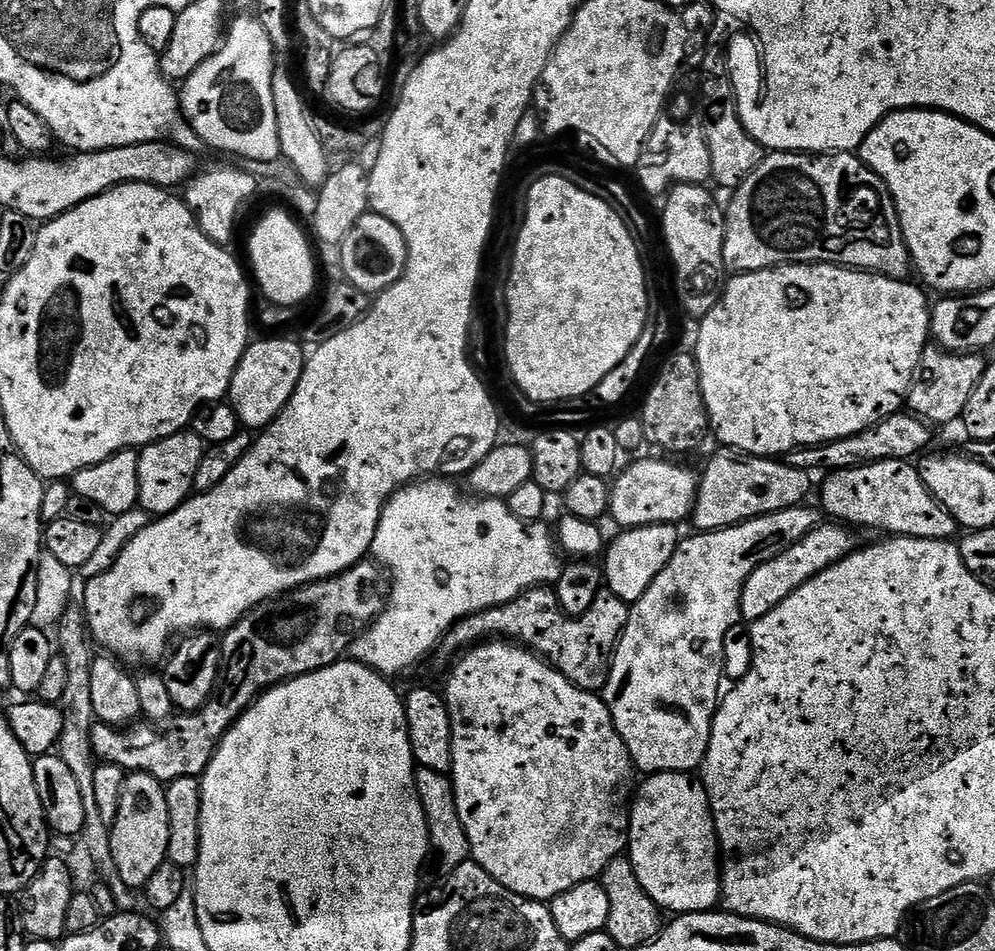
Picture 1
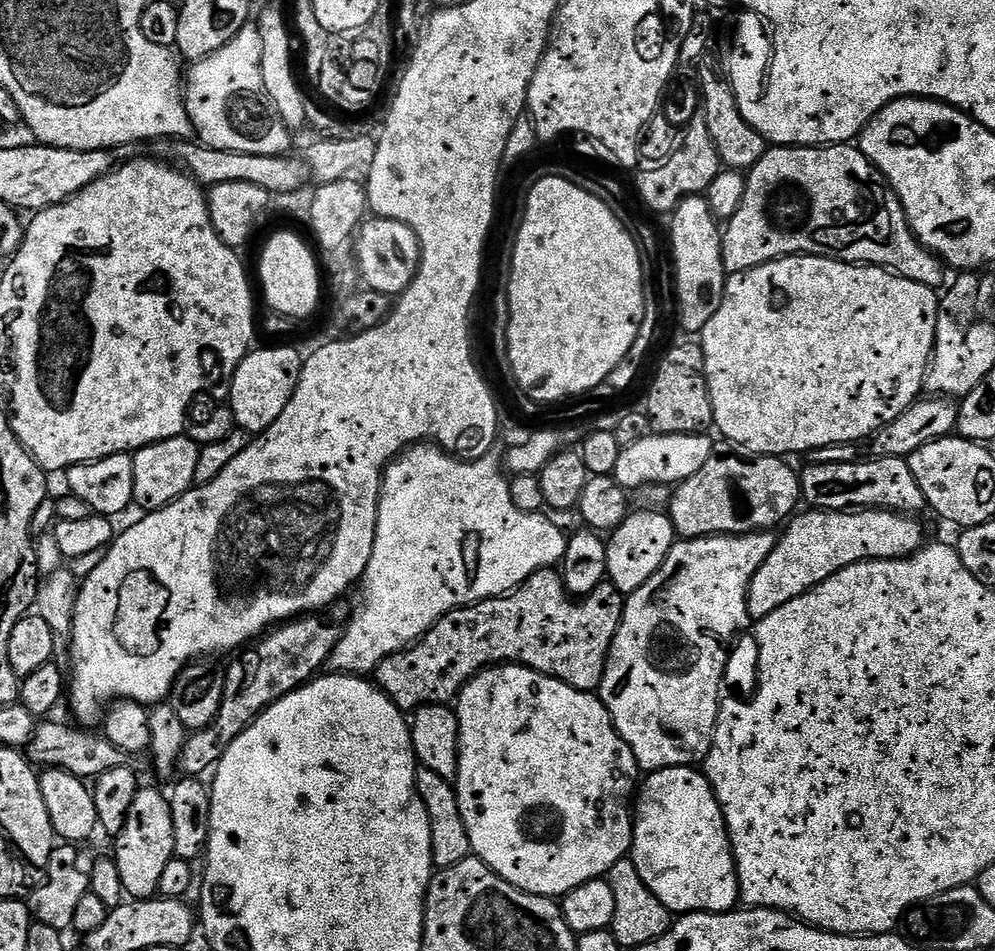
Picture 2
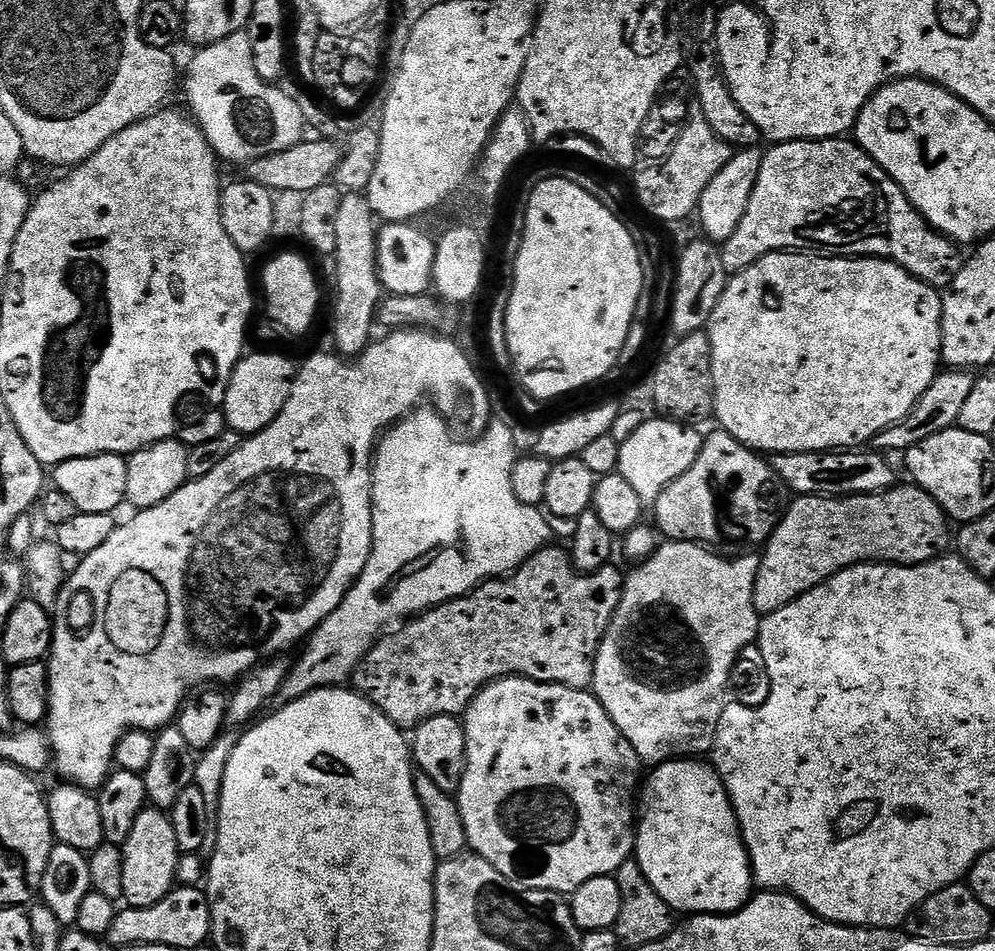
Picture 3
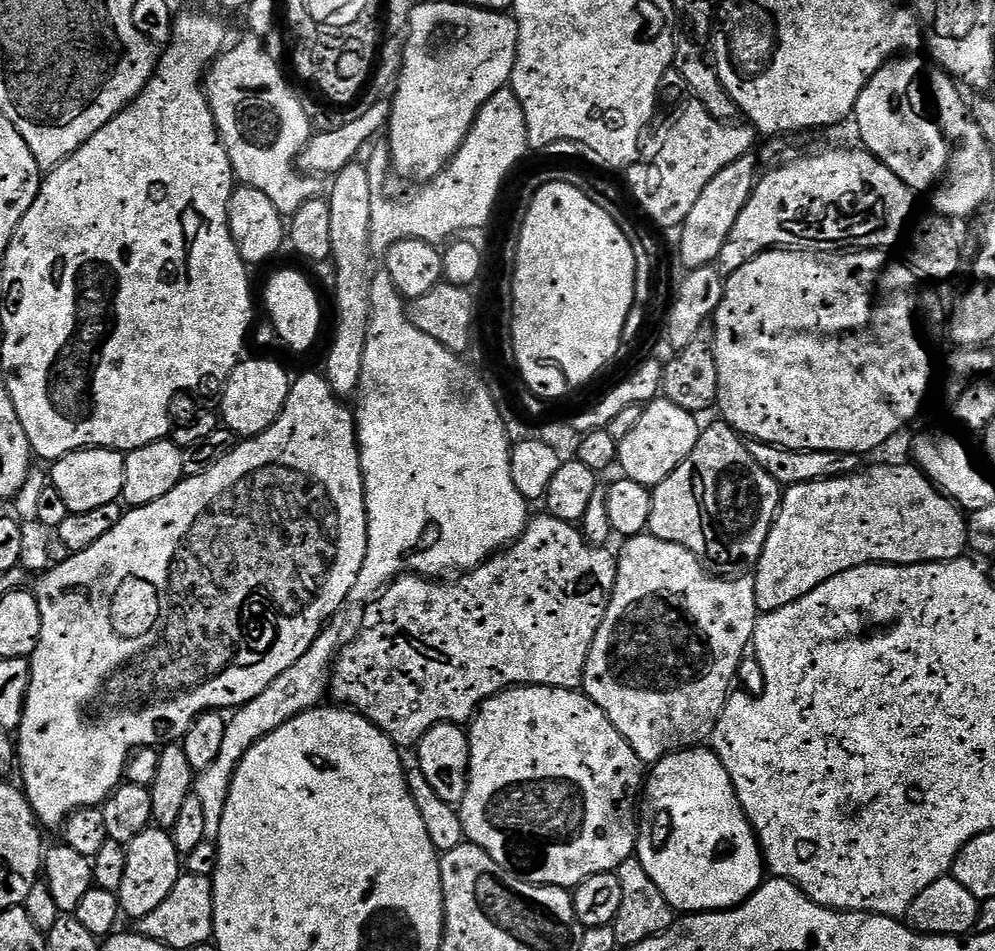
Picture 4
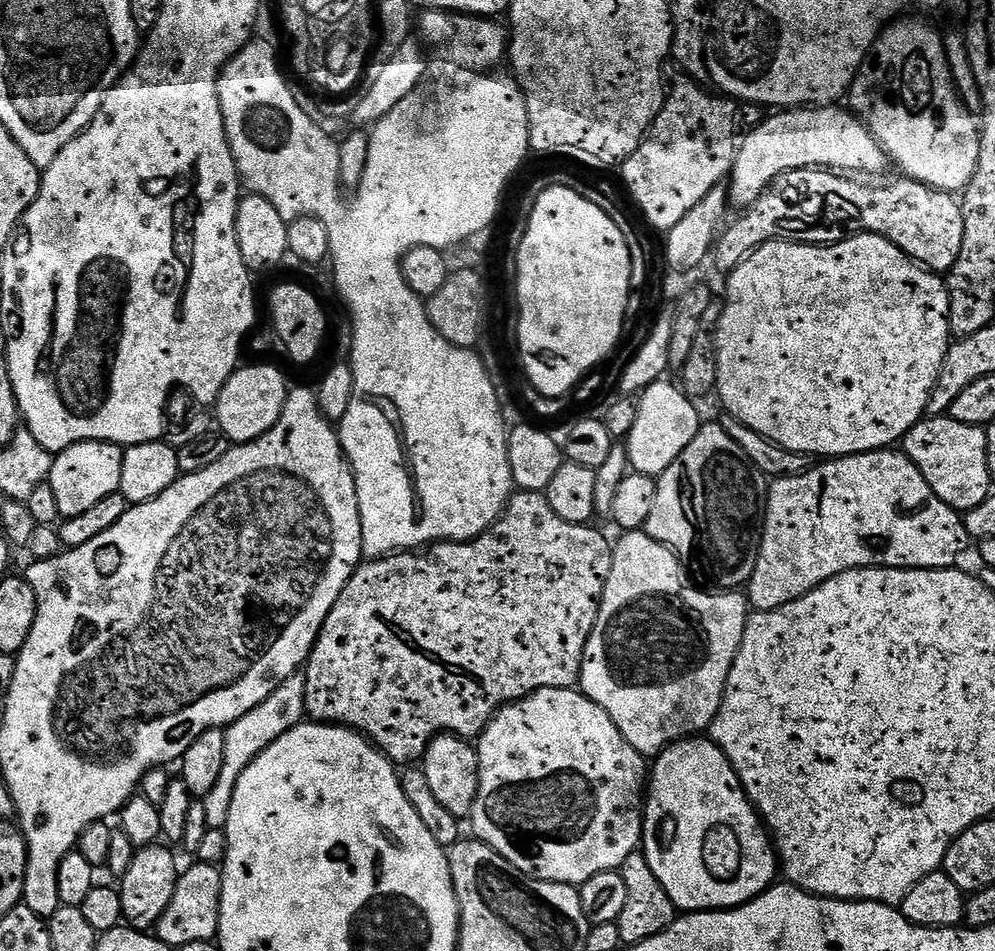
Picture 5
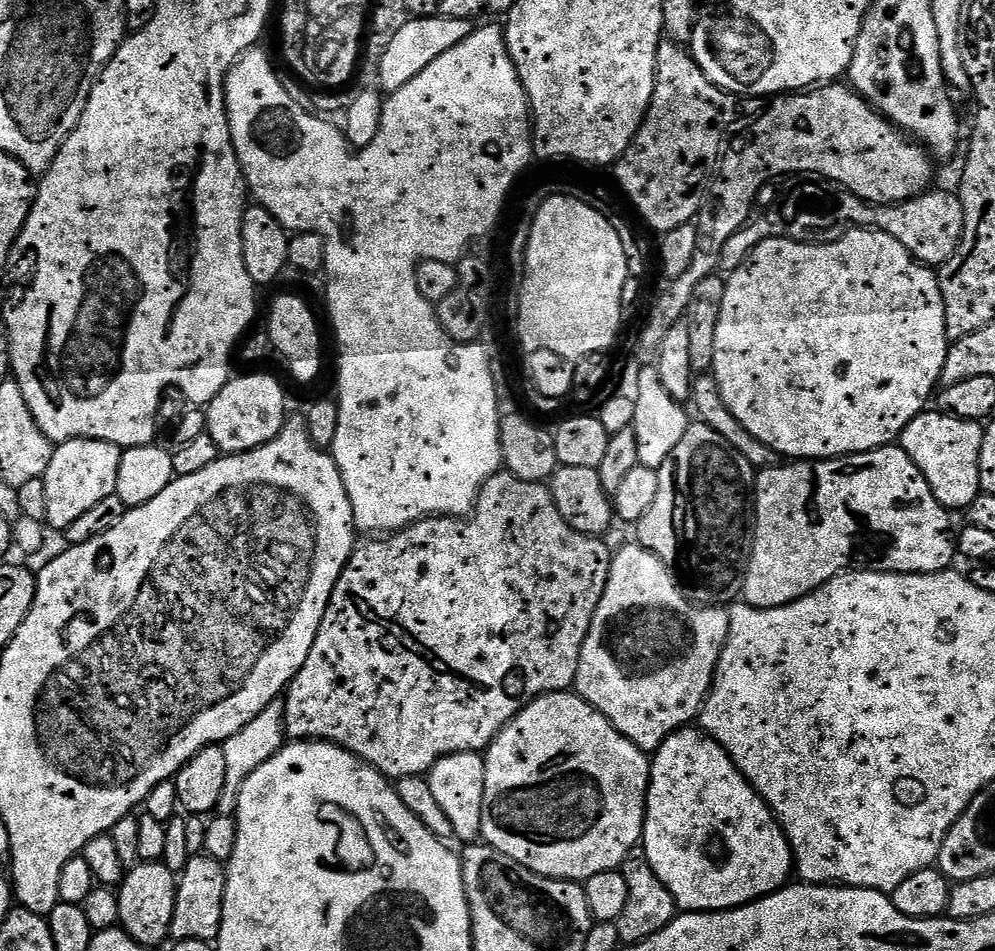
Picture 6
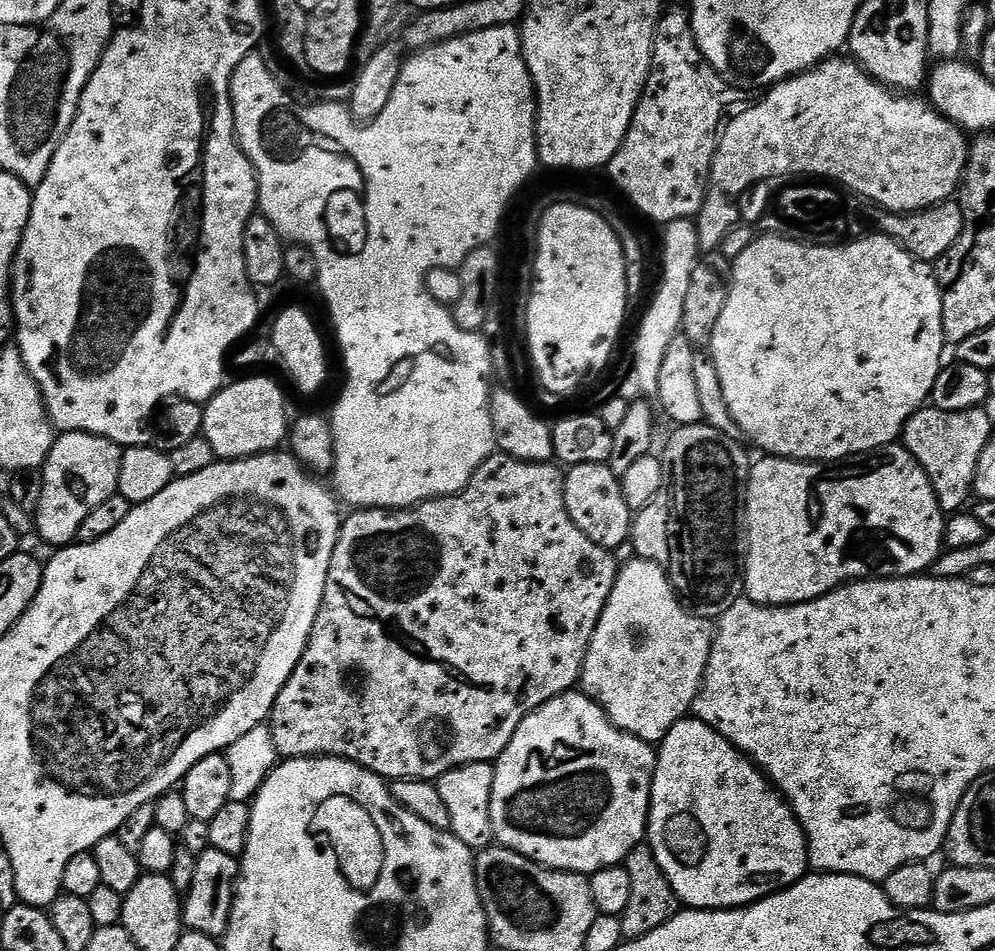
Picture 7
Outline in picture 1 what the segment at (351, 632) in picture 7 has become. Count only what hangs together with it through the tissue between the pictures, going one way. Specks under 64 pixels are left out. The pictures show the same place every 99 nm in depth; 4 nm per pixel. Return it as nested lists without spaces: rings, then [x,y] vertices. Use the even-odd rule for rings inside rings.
[[[548,586],[529,588],[518,598],[497,608],[488,608],[465,620],[458,620],[447,636],[443,647],[459,653],[481,642],[493,638],[503,638],[515,642],[544,657],[552,667],[558,669],[574,686],[584,692],[599,693],[606,686],[608,671],[612,668],[612,653],[624,627],[628,625],[629,605],[609,590],[601,591],[600,596],[586,610],[584,616],[568,616],[560,608],[555,591]]]

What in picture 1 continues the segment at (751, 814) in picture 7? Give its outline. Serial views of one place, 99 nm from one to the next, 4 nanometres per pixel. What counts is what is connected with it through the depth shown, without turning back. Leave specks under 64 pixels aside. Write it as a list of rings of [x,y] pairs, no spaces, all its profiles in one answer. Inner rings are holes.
[[[653,772],[647,777],[644,785],[637,787],[634,792],[634,799],[630,804],[630,815],[628,818],[628,843],[626,855],[634,866],[634,874],[638,874],[638,882],[642,882],[642,890],[654,898],[654,902],[665,913],[683,914],[685,912],[711,912],[721,903],[720,894],[720,869],[722,867],[722,853],[716,839],[716,823],[712,817],[712,807],[708,801],[708,792],[704,789],[703,779],[687,772]]]

